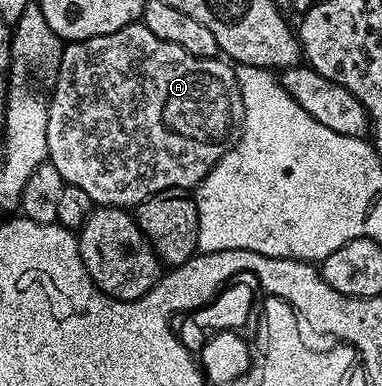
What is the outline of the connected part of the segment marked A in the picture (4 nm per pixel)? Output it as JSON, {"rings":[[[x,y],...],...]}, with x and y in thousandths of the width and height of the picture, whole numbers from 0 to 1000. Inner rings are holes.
{"rings":[[[369,60],[325,65],[291,85],[251,85],[217,106],[186,106],[165,124],[157,174],[136,210],[141,244],[134,238],[126,251],[120,404],[144,427],[165,466],[181,479],[209,484],[209,495],[230,503],[249,534],[359,536],[385,510],[403,500],[427,500],[435,490],[505,492],[592,396],[597,376],[592,363],[599,360],[602,342],[610,334],[615,342],[618,334],[618,298],[634,293],[634,241],[623,231],[623,194],[599,174],[605,176],[589,155],[571,148],[516,148],[482,132],[482,122],[461,111],[440,111],[398,91],[398,80],[387,80],[387,70]]]}

